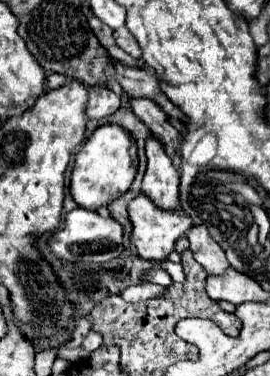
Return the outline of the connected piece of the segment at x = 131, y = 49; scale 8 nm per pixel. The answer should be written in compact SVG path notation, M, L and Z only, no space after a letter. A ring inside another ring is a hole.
M120 27L114 31L114 39L118 43L118 47L122 47L128 55L132 55L134 59L140 59L142 57L142 51L138 47L138 41L136 37L132 37L132 33L126 29L126 27Z

